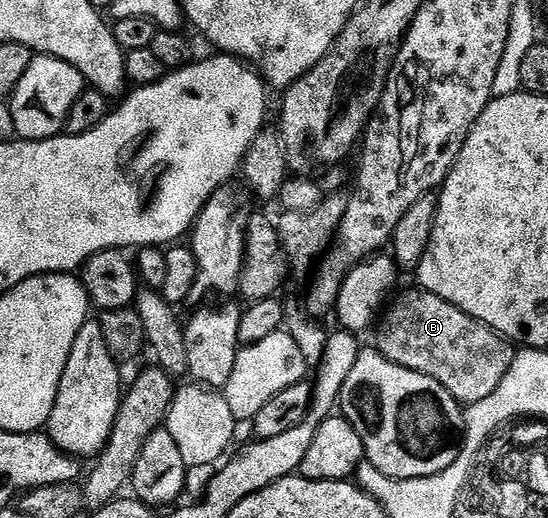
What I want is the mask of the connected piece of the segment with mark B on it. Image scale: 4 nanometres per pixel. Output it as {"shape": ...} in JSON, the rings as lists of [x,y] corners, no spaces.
{"shape":[[[424,290],[405,292],[389,308],[385,317],[380,317],[379,327],[376,329],[377,341],[375,347],[391,362],[404,368],[415,370],[419,374],[427,374],[435,378],[435,382],[443,385],[462,405],[468,406],[475,402],[483,402],[487,394],[495,394],[495,386],[503,382],[507,370],[511,370],[511,362],[515,355],[515,348],[495,330],[488,328],[483,322],[471,318],[471,314],[464,312],[459,306],[439,298],[435,294]]]}

